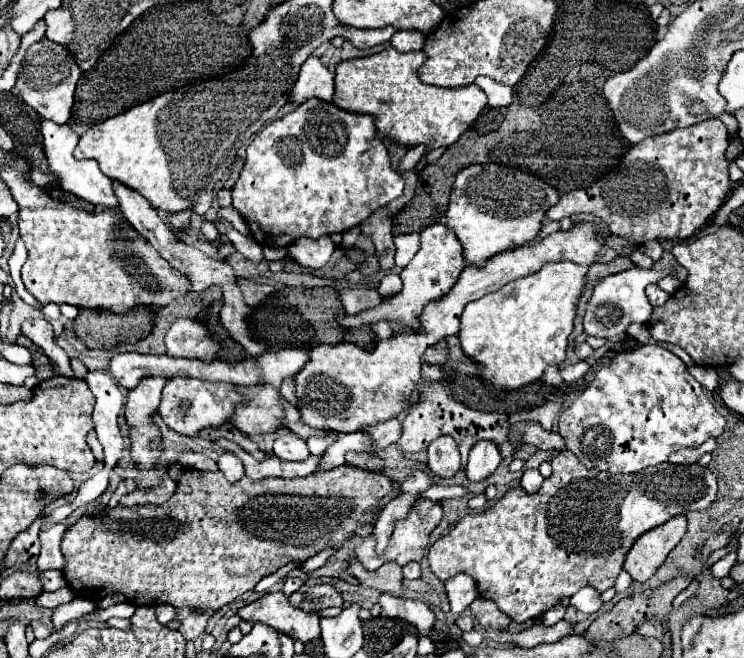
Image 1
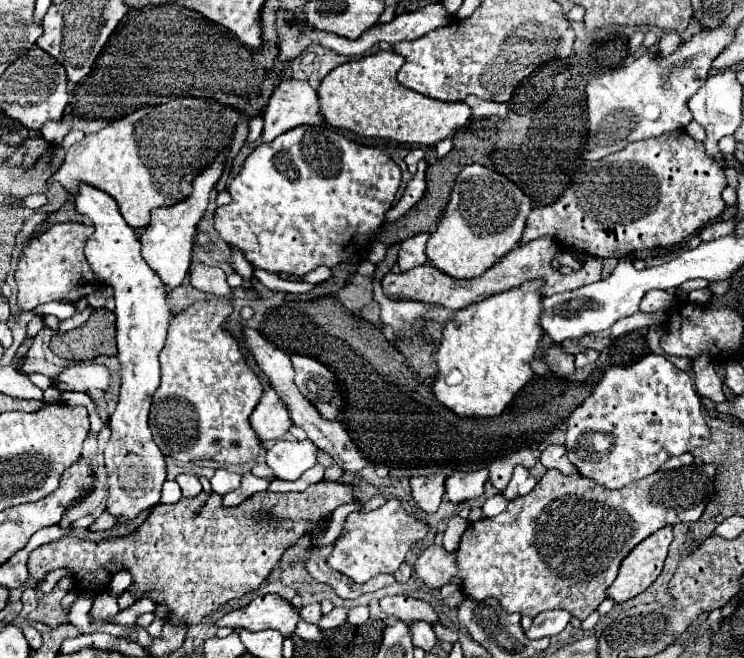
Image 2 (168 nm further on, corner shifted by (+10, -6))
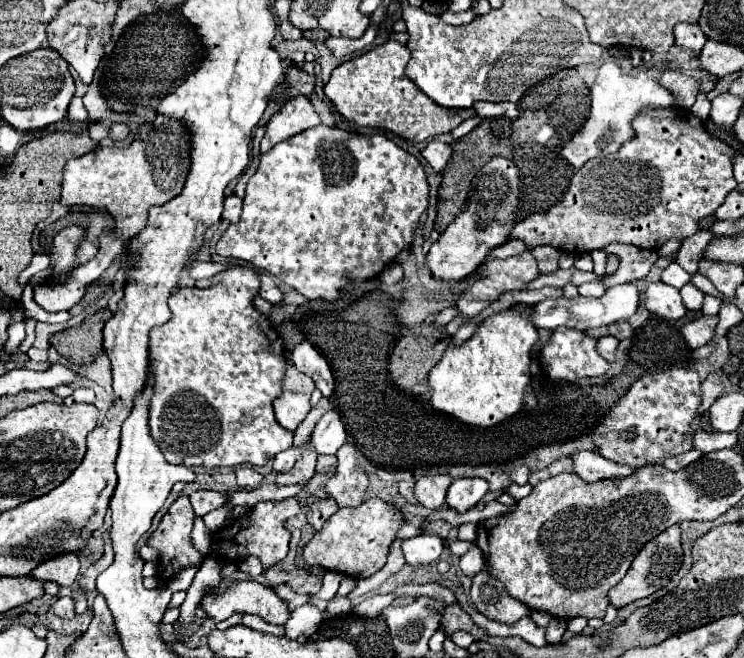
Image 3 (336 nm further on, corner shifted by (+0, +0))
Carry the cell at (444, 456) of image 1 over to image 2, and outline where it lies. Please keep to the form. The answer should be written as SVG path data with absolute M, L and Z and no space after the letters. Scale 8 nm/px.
M432 475L432 477L412 477L410 489L412 497L420 511L424 513L436 513L442 495L444 495L444 475Z

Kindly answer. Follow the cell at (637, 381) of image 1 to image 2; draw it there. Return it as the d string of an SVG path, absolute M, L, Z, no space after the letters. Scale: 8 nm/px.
M654 353L630 367L608 369L592 395L570 415L566 431L568 459L578 467L580 475L610 489L620 489L632 481L648 477L658 471L660 463L666 459L708 445L708 441L710 431L702 419L700 397L694 391L690 375L674 367L666 357Z

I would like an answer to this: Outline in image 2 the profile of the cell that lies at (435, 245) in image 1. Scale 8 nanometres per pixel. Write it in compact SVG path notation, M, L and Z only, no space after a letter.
M418 233L418 235L414 235L414 237L406 239L406 241L402 241L400 255L398 255L397 259L397 265L401 272L407 272L416 266L426 264L424 247L426 247L428 237L430 237L428 233Z

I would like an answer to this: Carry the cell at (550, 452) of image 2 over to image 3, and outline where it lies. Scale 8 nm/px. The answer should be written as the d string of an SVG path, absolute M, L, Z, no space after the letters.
M576 451L570 455L574 471L584 481L600 481L606 477L626 477L634 473L632 469L626 469L626 465L614 465L612 461L606 461L602 455L594 451Z

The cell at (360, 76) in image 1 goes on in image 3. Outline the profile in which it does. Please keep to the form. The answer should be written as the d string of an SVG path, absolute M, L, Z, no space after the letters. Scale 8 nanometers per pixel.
M386 41L370 49L368 53L354 57L332 71L330 81L324 85L326 97L334 107L352 123L360 127L386 129L398 137L410 141L426 141L440 133L450 133L476 111L470 109L448 109L436 105L428 95L424 95L404 73L410 59L410 49L396 41Z

